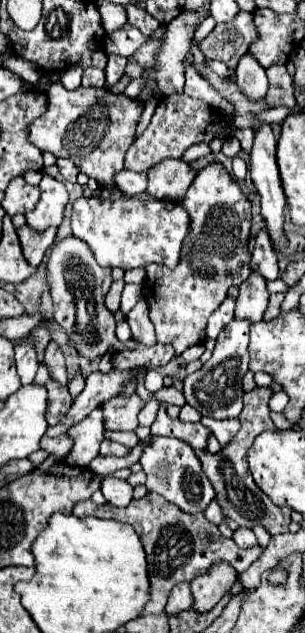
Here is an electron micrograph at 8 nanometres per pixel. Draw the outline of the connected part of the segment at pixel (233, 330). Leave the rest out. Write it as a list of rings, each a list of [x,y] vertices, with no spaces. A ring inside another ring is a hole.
[[[232,321],[216,339],[214,353],[208,363],[196,373],[190,373],[184,377],[184,397],[190,407],[194,407],[202,417],[212,419],[226,419],[226,417],[238,417],[242,411],[242,377],[248,371],[248,333],[250,323],[248,321]]]

